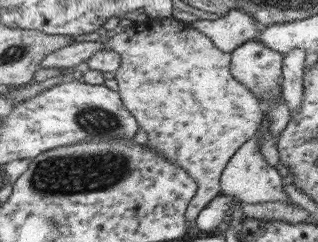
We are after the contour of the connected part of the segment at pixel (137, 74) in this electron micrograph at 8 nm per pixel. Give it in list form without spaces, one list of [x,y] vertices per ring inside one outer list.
[[[172,17],[147,18],[145,22],[118,30],[104,43],[72,43],[49,53],[39,63],[39,67],[43,68],[71,70],[78,63],[90,62],[95,51],[112,50],[118,54],[121,62],[113,77],[117,83],[116,92],[122,105],[133,115],[137,127],[146,133],[146,145],[154,153],[163,155],[172,165],[181,167],[197,185],[185,209],[187,224],[192,224],[206,202],[220,193],[221,171],[240,145],[255,132],[263,116],[259,100],[230,75],[229,53],[216,49],[210,40],[190,24]]]

